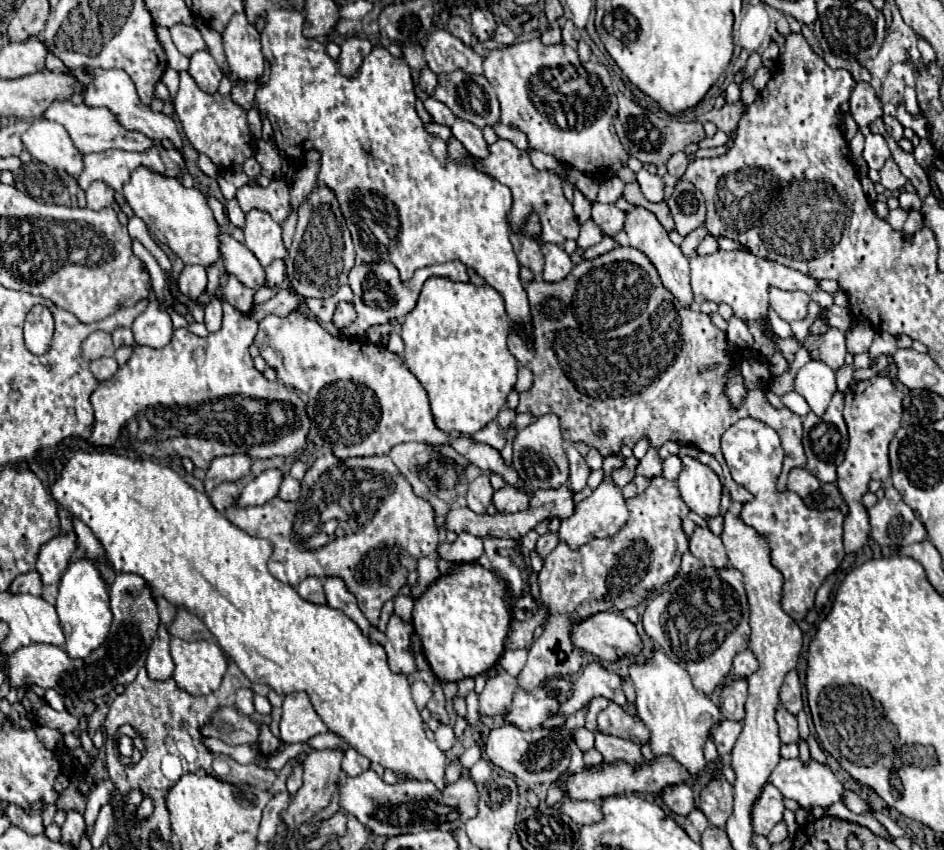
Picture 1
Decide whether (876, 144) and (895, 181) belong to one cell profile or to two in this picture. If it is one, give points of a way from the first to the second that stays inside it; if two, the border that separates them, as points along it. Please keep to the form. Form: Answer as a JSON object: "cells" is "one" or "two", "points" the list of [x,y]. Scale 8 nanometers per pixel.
{"cells":"two","points":[[879,170],[886,164],[886,161],[891,158]]}

